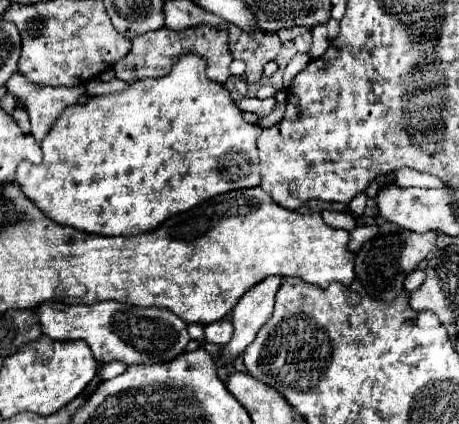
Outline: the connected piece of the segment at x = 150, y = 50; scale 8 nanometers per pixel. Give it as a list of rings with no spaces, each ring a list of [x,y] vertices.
[[[209,24],[191,26],[191,28],[185,28],[185,30],[179,30],[179,32],[169,30],[169,28],[161,28],[161,30],[155,30],[155,32],[145,32],[141,36],[135,36],[131,42],[133,42],[131,52],[113,66],[115,76],[119,80],[135,82],[135,80],[141,80],[141,78],[167,76],[169,58],[179,58],[187,52],[199,54],[207,60],[207,76],[211,80],[217,80],[219,84],[225,84],[231,76],[229,66],[233,62],[233,54],[229,50],[229,32],[223,30],[223,28],[215,28],[215,26],[209,26]]]

